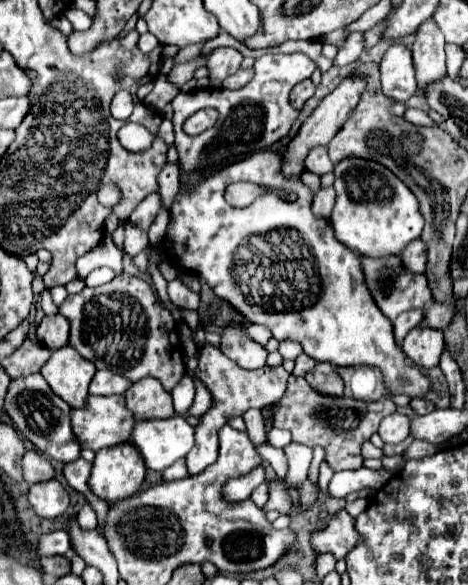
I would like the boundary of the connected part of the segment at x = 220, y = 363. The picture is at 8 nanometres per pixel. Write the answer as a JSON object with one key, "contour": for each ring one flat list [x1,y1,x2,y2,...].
{"contour":[[204,345,204,349,198,355,198,361,200,363,198,363,196,375,210,389,210,393,214,397,214,405,210,407,208,413,202,415,200,423,196,425,196,445,186,455,186,467,188,467,190,475,204,471,206,467,210,467,216,461,216,457,218,457,218,435,216,433,218,433,220,425,226,425,228,417,238,417,246,409,252,409,252,407,262,409,270,403,280,401,286,391,288,377,290,377,290,373,286,373,282,367,260,367,254,371,240,369,218,347,212,347,212,345]]}

